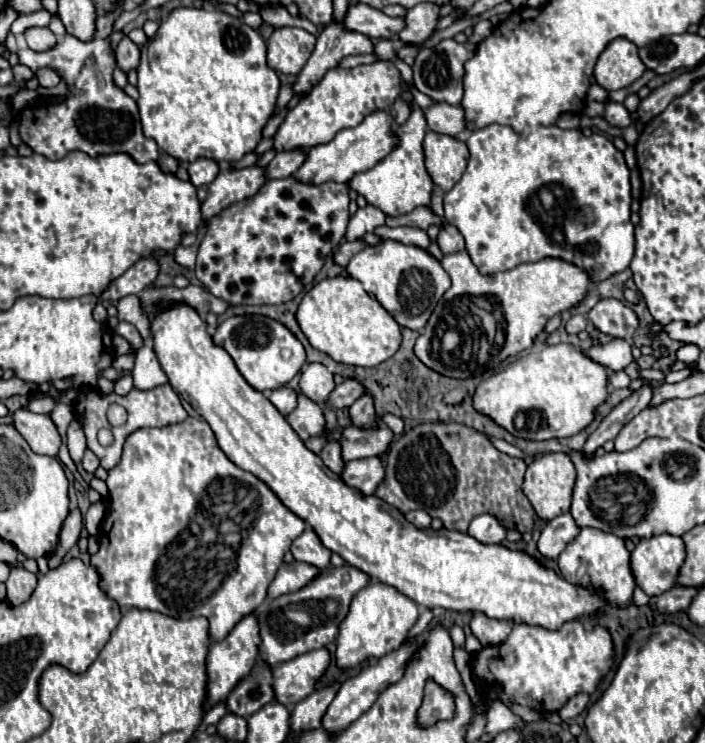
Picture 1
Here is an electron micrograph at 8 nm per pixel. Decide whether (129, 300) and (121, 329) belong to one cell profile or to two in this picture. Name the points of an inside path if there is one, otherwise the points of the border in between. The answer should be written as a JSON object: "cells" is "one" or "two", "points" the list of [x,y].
{"cells":"two","points":[[120,321],[132,323],[140,332],[145,342]]}

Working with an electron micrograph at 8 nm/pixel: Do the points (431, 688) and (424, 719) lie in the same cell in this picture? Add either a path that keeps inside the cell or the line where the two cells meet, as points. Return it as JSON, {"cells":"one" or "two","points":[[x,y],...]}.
{"cells":"one","points":[[428,706]]}

